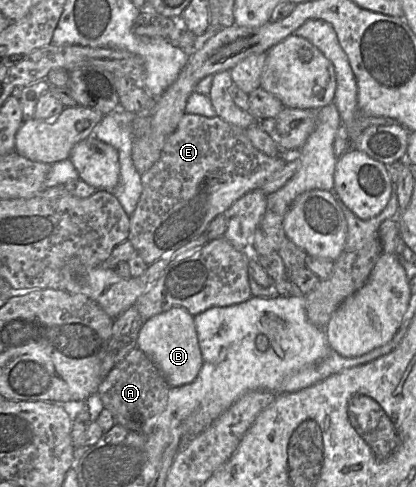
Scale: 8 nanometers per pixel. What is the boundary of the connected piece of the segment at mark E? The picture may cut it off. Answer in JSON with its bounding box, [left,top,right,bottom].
[129,114,286,266]

